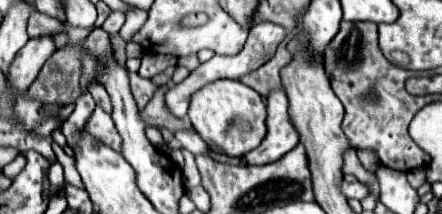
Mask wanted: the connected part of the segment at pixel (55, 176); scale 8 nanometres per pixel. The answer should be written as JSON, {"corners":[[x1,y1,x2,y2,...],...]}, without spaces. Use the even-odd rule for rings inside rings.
{"corners":[[52,163,50,171,48,171,48,179,52,185,52,195,64,185,64,173,62,173,62,165,60,163]]}

